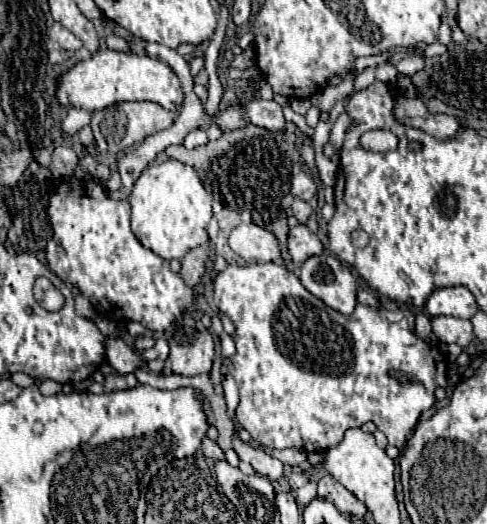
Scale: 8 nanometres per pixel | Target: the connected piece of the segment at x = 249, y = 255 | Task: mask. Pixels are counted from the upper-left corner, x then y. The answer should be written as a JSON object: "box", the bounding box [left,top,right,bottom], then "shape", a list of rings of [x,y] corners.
{"box":[228,223,280,263],"shape":[[[240,223],[230,233],[228,243],[246,263],[270,263],[280,259],[278,239],[256,223]]]}

